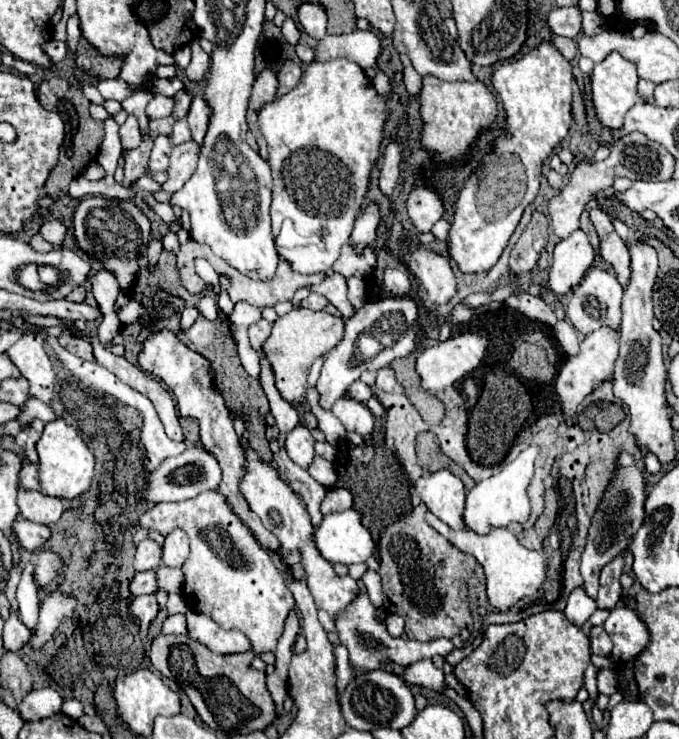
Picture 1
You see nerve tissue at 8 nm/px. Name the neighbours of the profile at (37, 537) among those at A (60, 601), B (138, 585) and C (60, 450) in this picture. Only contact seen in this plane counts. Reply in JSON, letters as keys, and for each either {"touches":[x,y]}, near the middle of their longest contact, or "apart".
{"A":"apart","B":"apart","C":"apart"}

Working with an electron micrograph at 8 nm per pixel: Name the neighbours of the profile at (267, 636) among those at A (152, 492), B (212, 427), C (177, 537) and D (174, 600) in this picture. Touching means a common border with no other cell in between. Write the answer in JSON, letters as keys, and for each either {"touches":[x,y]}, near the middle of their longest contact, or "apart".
{"A":{"touches":[183,499]},"B":{"touches":[240,519]},"C":{"touches":[188,542]},"D":{"touches":[185,600]}}

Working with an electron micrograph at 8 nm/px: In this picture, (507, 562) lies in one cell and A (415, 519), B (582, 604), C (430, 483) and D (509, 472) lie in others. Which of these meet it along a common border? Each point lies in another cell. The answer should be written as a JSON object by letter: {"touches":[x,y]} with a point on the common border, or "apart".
{"A":{"touches":[447,539]},"B":"apart","C":{"touches":[443,521]},"D":{"touches":[486,533]}}

